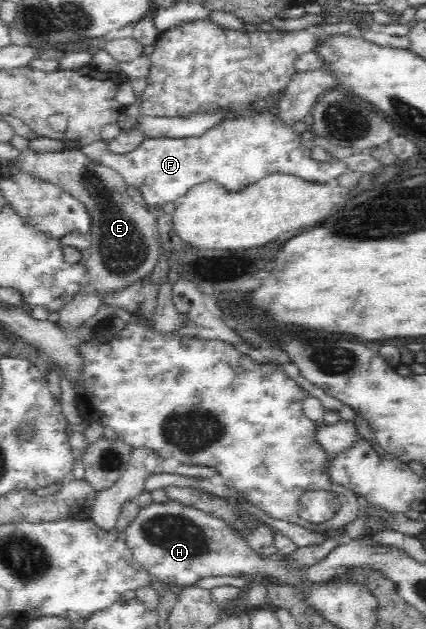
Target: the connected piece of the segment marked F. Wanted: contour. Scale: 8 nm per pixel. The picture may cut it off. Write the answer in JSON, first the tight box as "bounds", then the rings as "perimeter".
{"bounds":[79,112,347,209],"perimeter":[[[259,112],[253,118],[237,118],[223,120],[203,134],[187,138],[147,138],[143,139],[135,150],[127,154],[111,154],[107,150],[107,141],[98,140],[91,144],[81,143],[79,149],[87,158],[108,166],[121,174],[123,180],[143,195],[147,206],[156,209],[157,206],[176,203],[183,198],[195,185],[213,181],[225,190],[239,192],[251,186],[254,182],[263,180],[271,174],[287,174],[302,178],[305,182],[328,183],[339,178],[347,168],[343,161],[332,159],[331,162],[317,162],[311,157],[311,150],[301,143],[301,135],[296,134],[289,126],[285,126],[277,113]]]}

